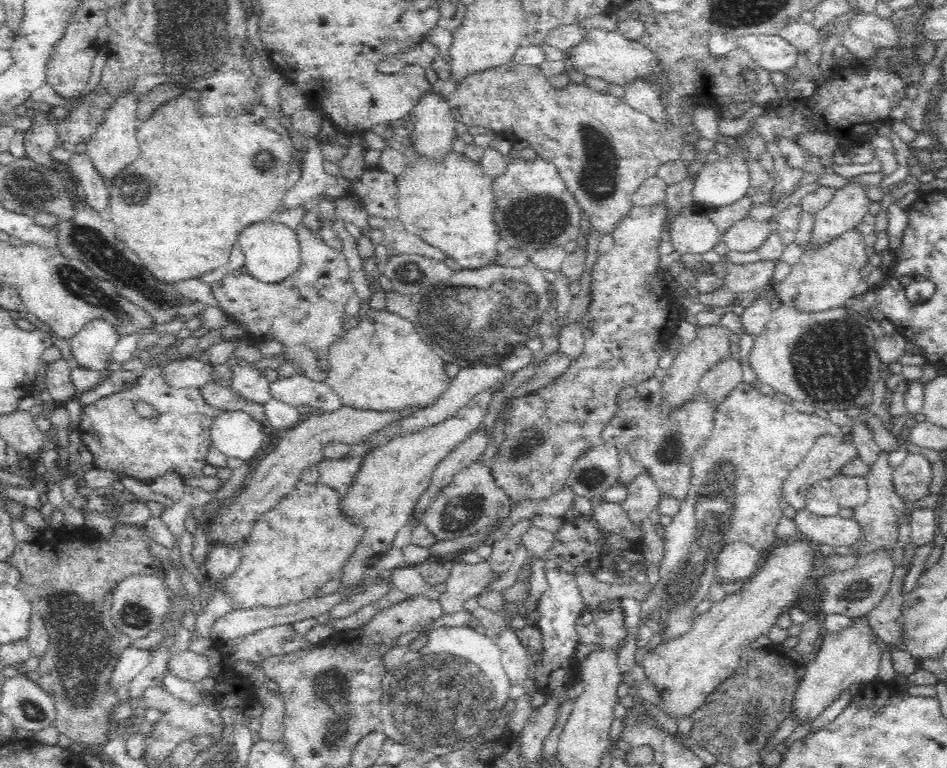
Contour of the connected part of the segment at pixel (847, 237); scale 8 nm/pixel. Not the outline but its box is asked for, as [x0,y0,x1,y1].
[778,229,868,312]

